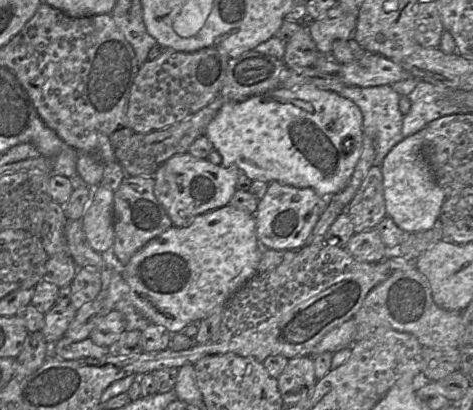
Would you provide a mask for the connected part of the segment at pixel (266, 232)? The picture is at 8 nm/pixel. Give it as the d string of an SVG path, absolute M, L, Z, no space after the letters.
M277 181L270 182L255 213L256 233L263 248L298 250L308 242L313 228L325 211L330 197L324 198L313 188L298 188Z

